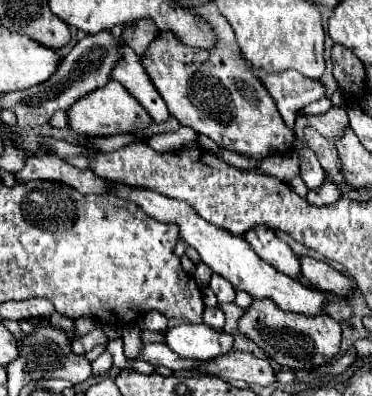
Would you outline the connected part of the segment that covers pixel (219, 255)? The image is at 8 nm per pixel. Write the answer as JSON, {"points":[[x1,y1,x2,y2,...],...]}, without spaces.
{"points":[[110,182,108,190,116,196,122,196,122,200,134,202,144,212,148,212,152,218,160,222,176,222,180,226,180,236,202,256,202,262,206,262,216,274,228,278,234,288,248,292,252,298,270,298,274,300,282,310,300,312,306,316,320,314,320,308,326,308,326,314,332,316,336,322,346,322,350,316,350,310,342,298,336,298,334,302,326,302,326,298,320,292,308,290,304,284,296,282,294,278,278,272,274,266,266,264,262,258,256,256,256,252,250,248,250,244,244,238,234,236,232,232,226,232,226,228,218,228,198,216,194,208,188,208,184,200,174,200,170,196,162,196,160,192,148,192,148,188,134,188,122,182]]}

